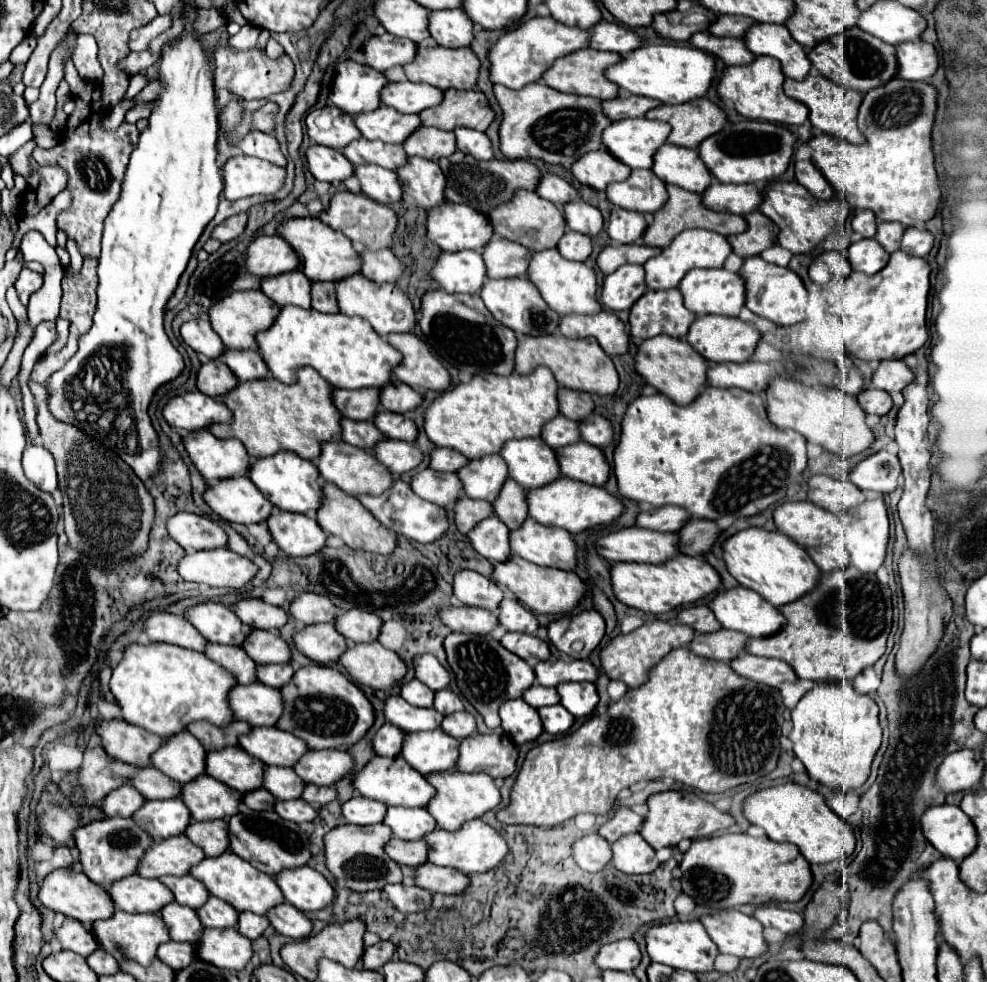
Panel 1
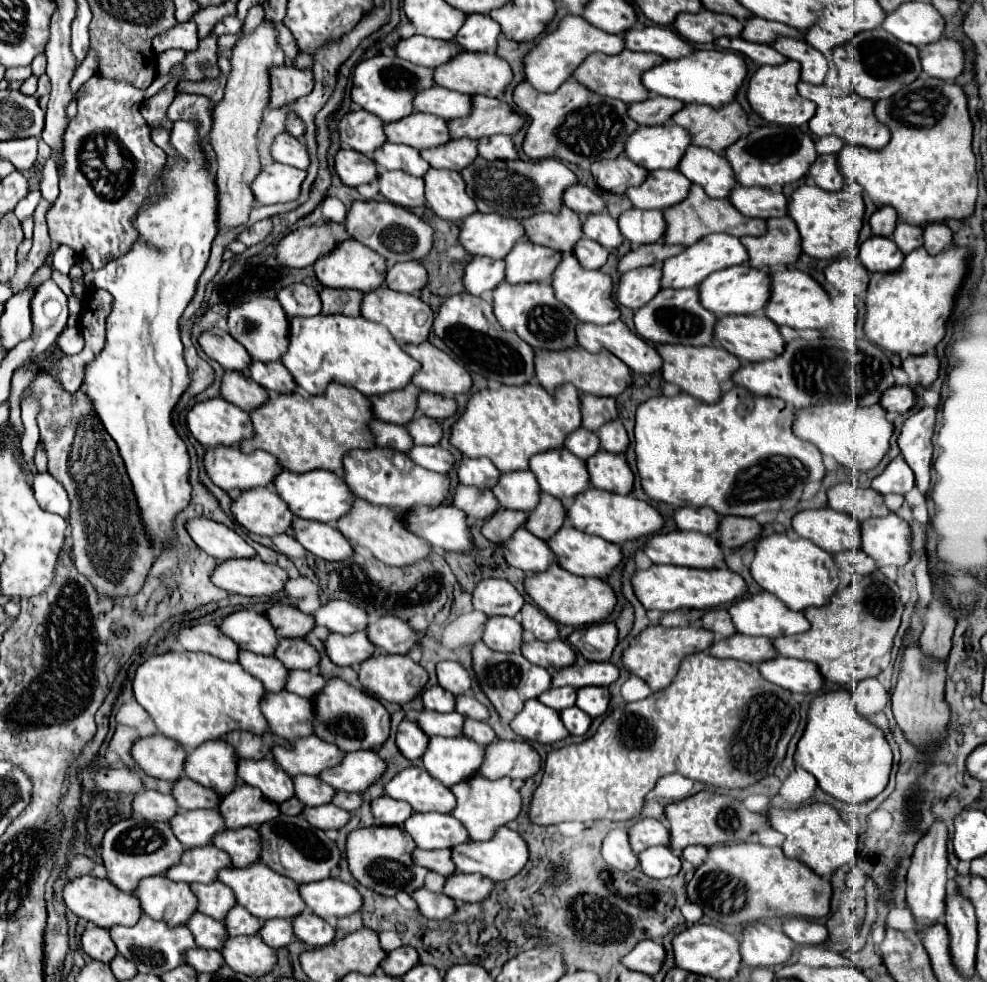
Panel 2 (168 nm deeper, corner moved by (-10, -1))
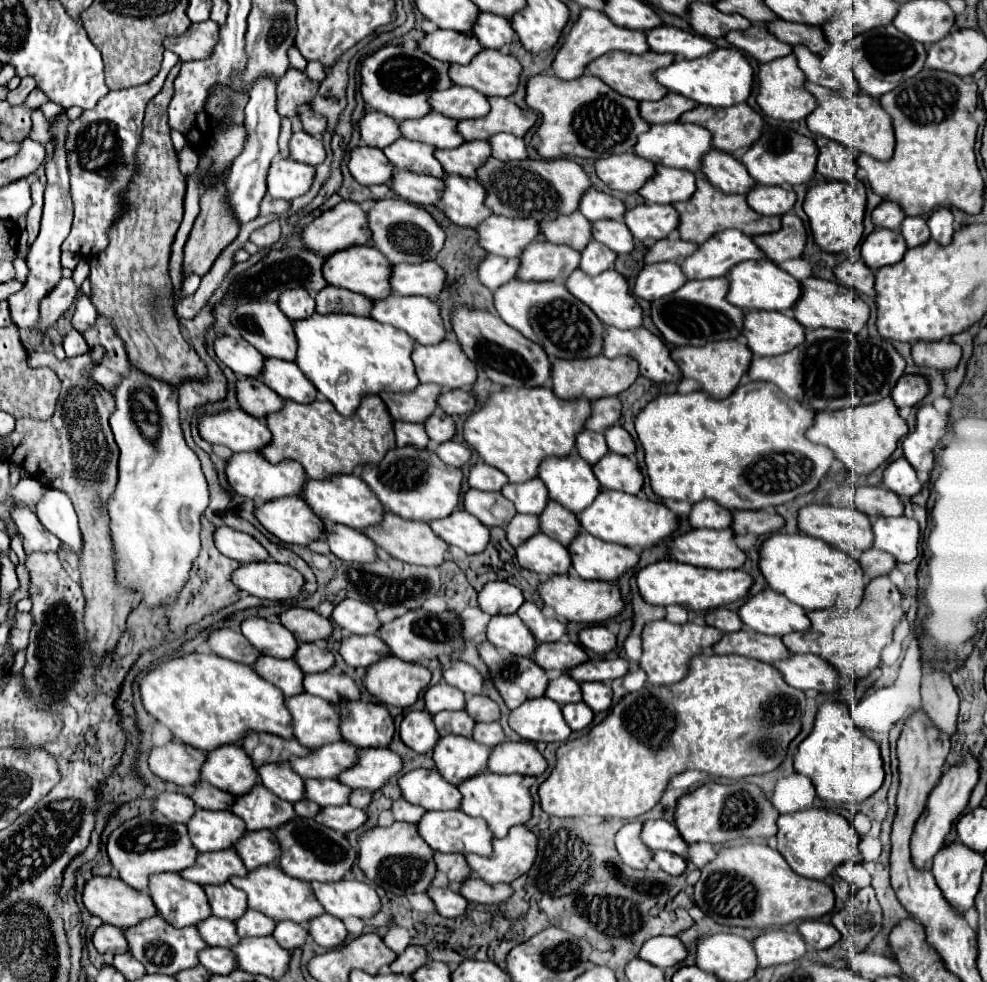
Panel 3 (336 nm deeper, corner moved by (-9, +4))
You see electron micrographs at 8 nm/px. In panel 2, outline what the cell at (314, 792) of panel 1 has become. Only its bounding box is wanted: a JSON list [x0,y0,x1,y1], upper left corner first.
[332,791,362,813]

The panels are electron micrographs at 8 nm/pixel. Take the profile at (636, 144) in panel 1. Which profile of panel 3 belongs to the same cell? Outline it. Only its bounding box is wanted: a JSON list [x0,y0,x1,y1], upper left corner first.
[635,122,711,174]

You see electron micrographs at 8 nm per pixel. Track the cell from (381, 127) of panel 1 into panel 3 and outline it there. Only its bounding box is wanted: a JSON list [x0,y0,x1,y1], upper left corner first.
[399,112,465,148]

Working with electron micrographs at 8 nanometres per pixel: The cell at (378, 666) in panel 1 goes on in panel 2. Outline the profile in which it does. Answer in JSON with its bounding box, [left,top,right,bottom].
[360,655,428,703]

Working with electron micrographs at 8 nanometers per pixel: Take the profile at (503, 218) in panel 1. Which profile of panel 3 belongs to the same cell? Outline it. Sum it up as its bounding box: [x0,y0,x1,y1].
[539,210,591,250]

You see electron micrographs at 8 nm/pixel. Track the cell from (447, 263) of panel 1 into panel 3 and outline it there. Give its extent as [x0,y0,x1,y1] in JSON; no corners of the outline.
[479,254,517,290]

